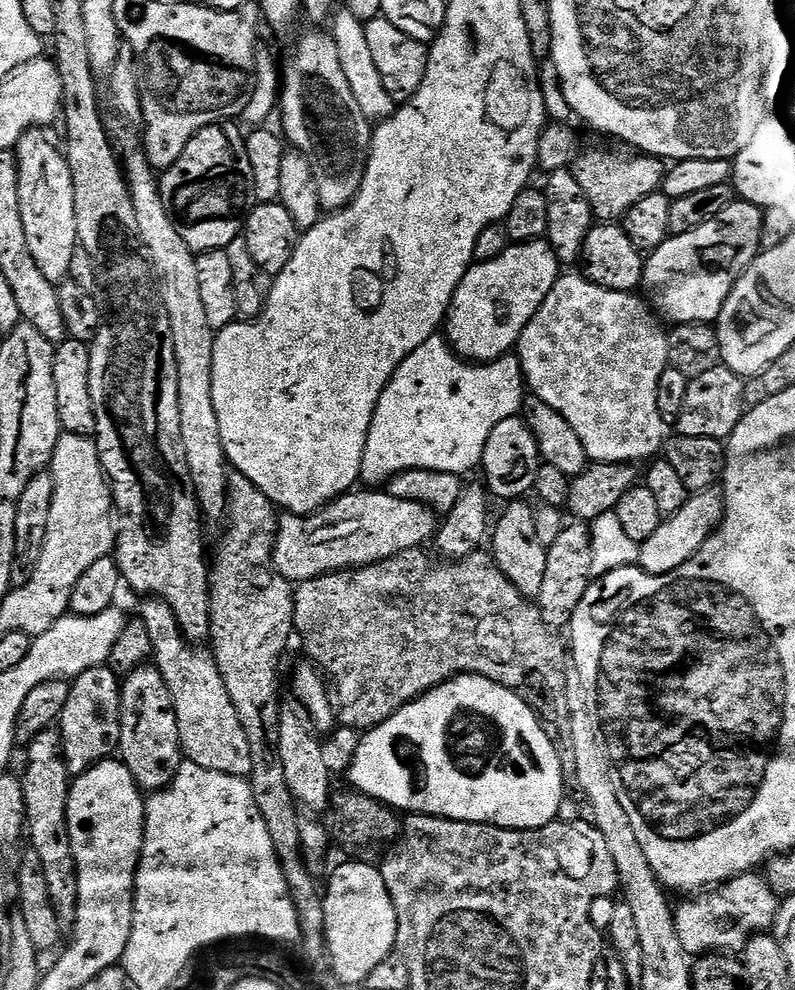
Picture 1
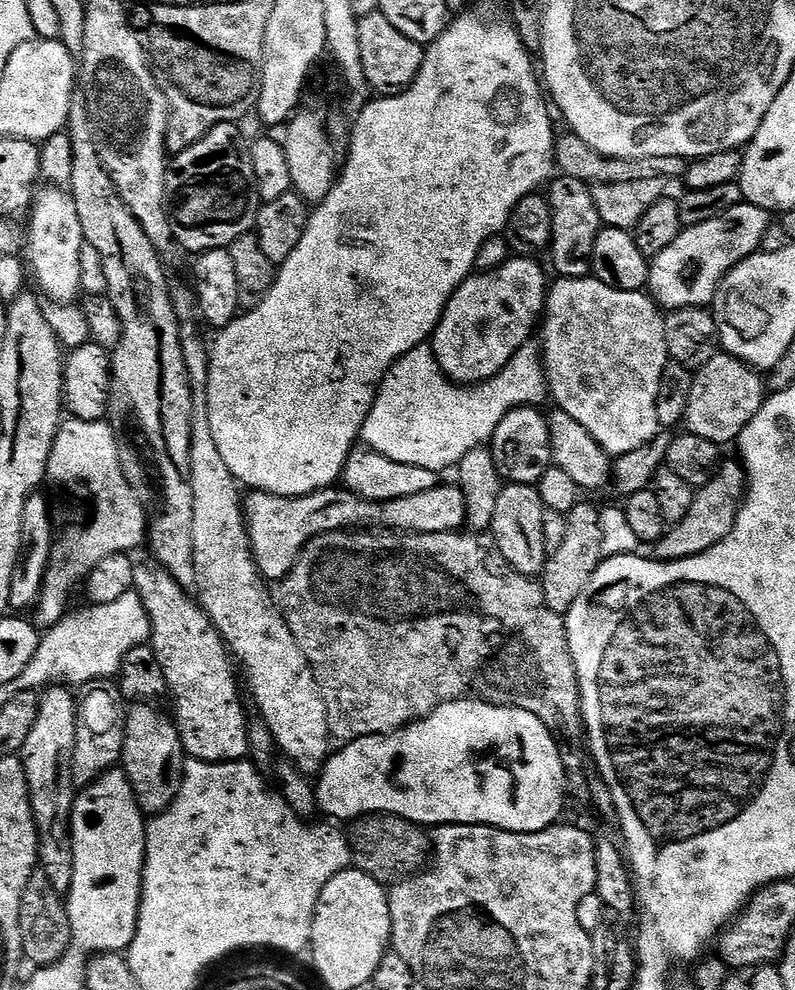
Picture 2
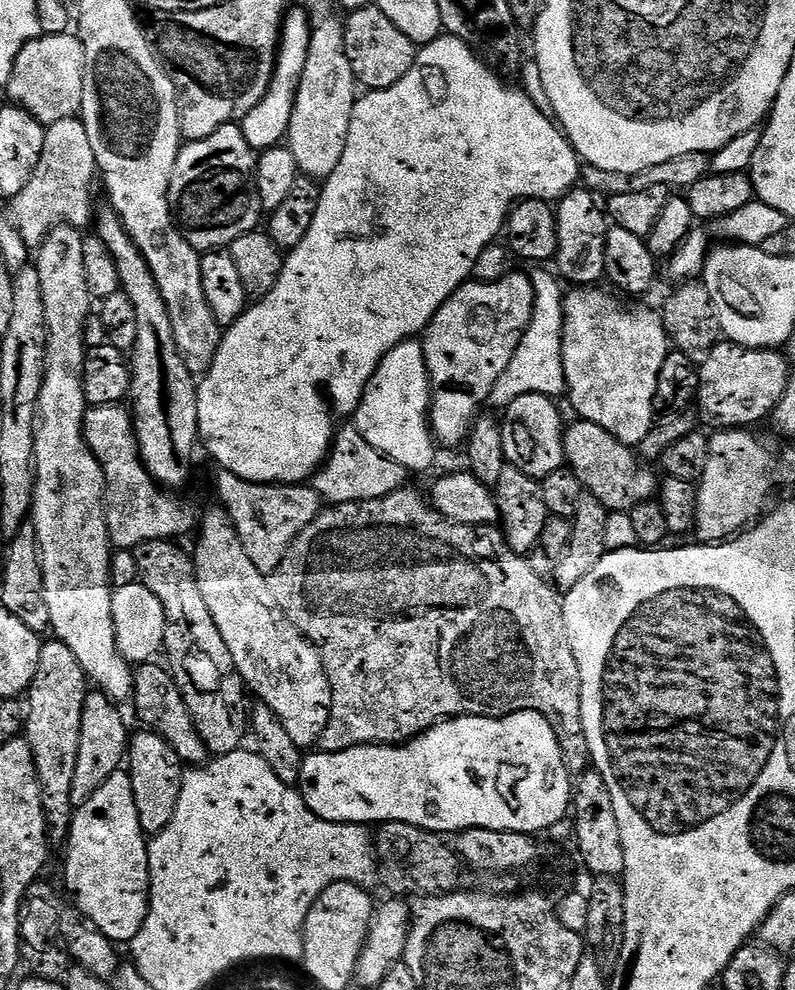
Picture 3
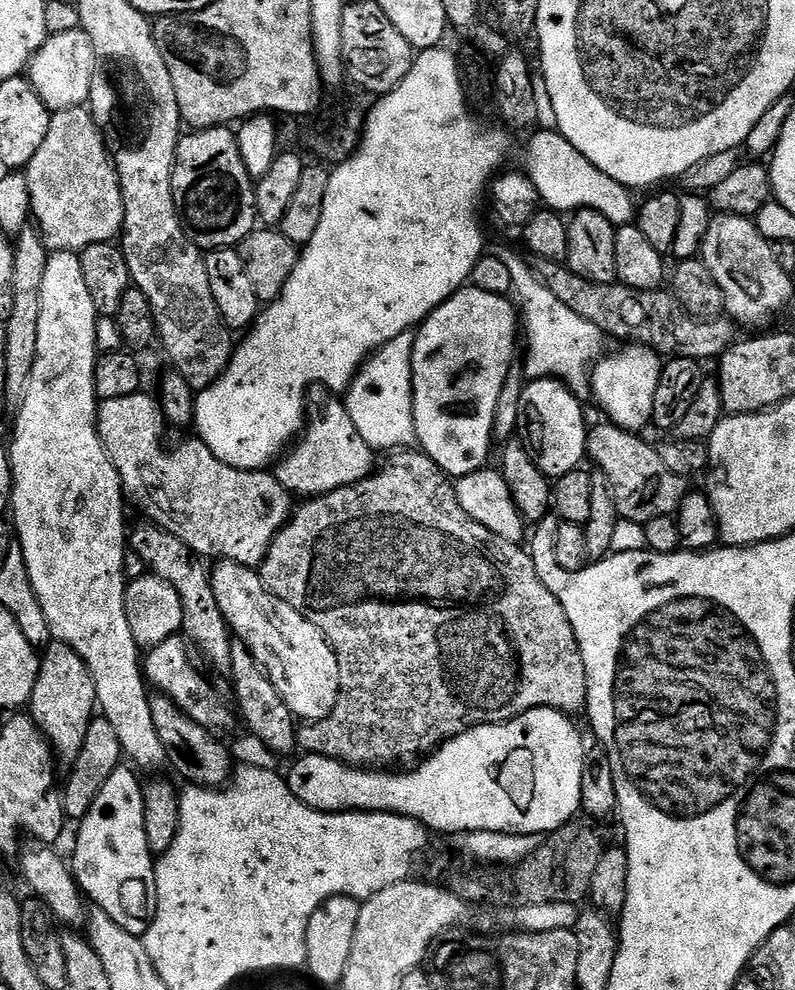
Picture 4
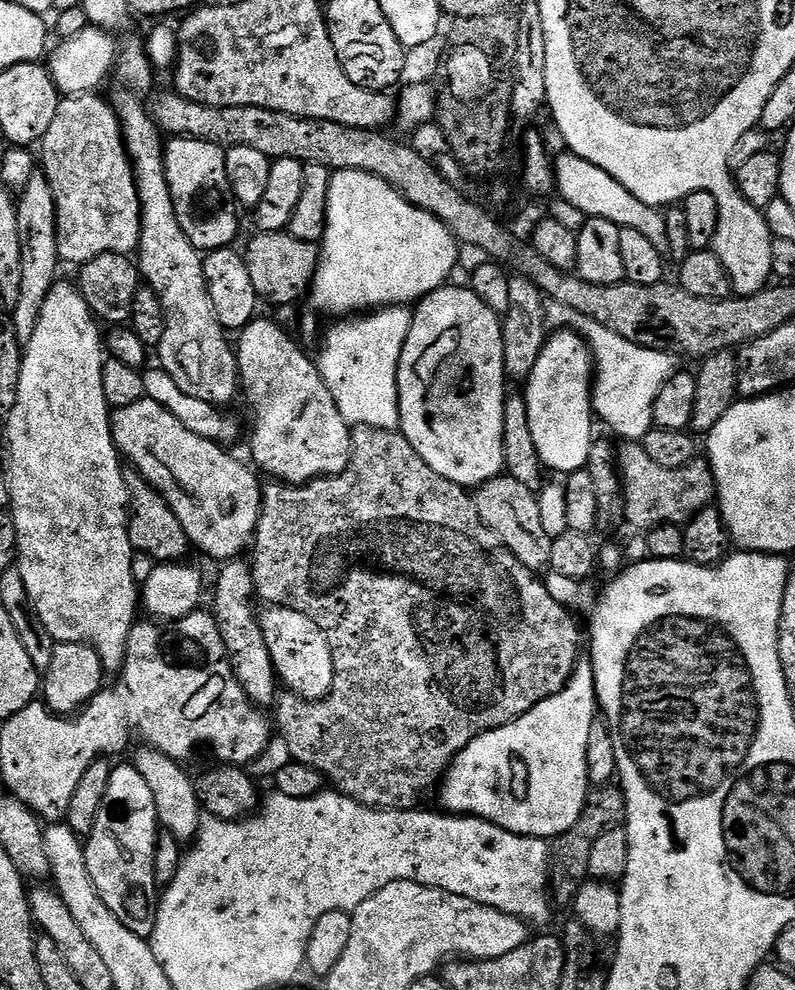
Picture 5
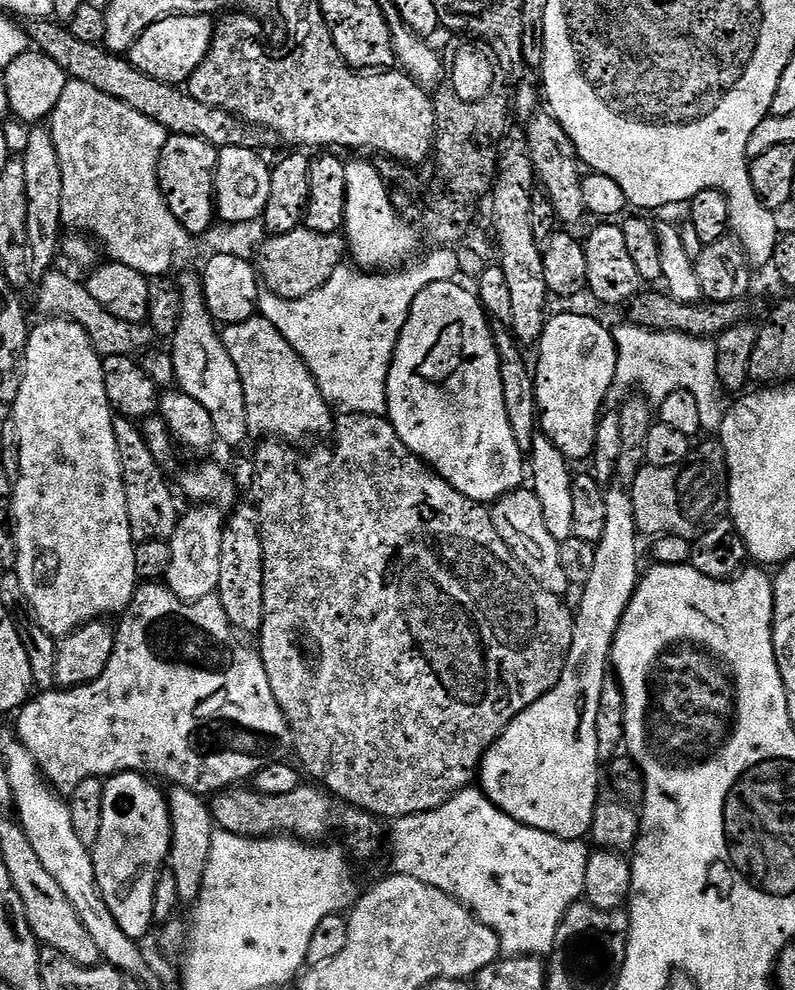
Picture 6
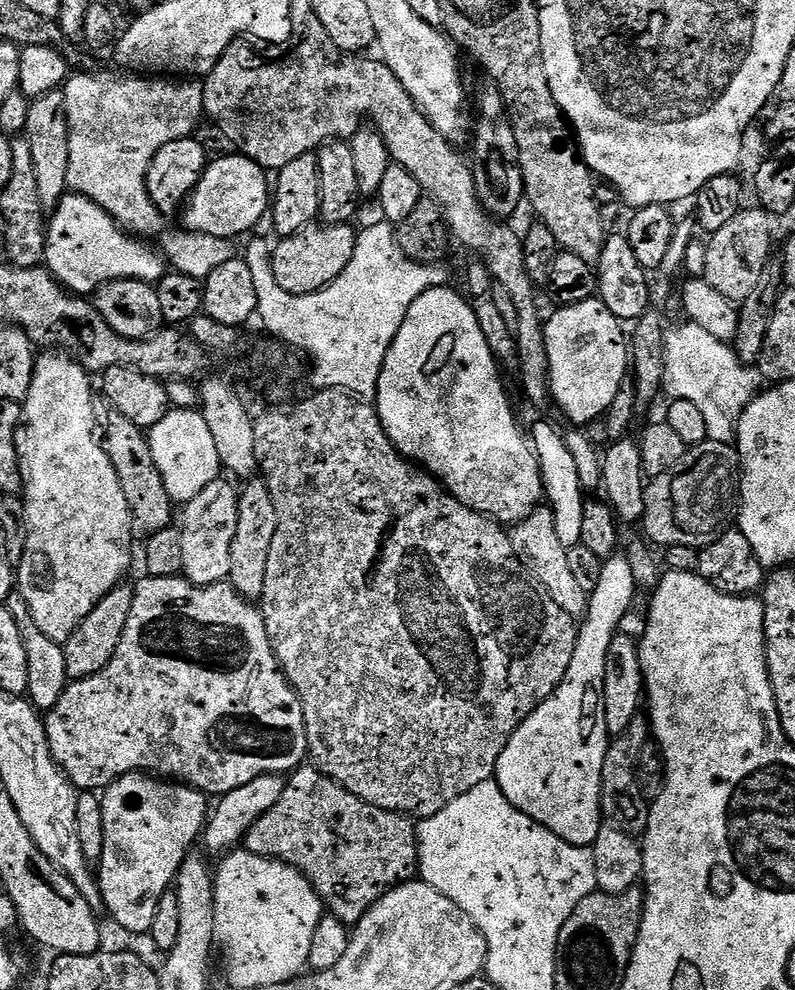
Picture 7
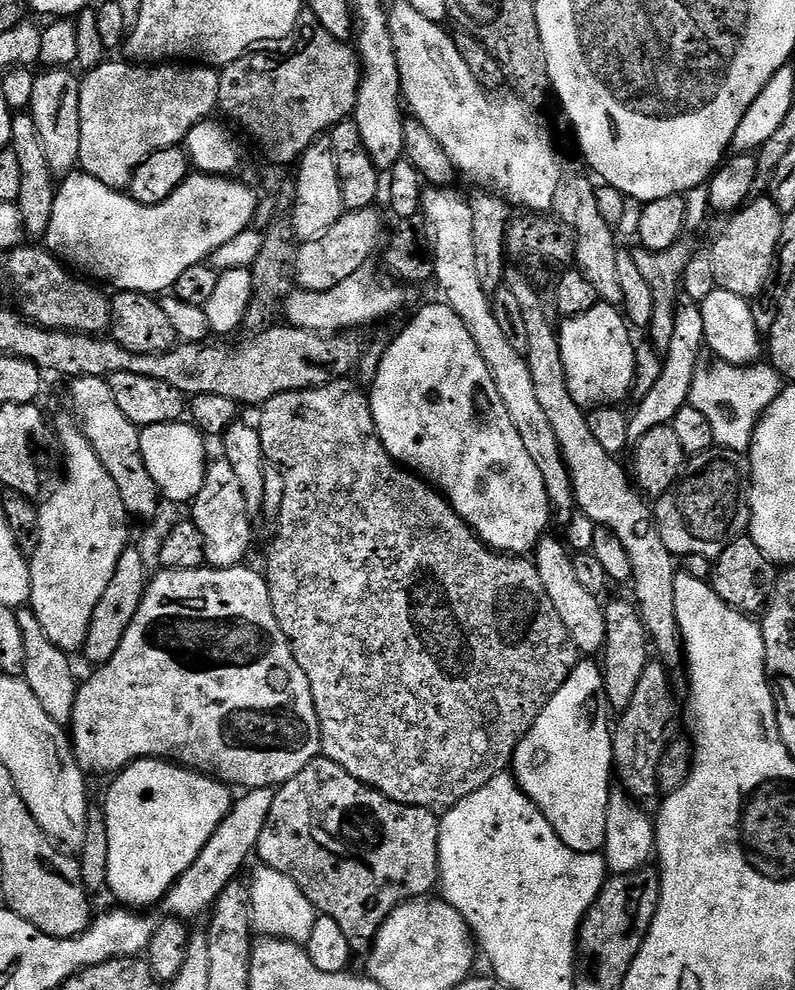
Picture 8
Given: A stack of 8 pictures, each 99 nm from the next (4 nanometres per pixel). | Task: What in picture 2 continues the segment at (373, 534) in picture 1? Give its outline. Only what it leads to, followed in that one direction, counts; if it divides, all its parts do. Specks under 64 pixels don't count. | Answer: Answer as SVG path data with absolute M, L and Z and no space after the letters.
M441 482L434 490L422 490L413 496L400 496L396 500L389 500L387 504L376 504L373 500L361 500L343 486L323 488L305 496L279 496L269 492L249 491L242 500L244 518L248 525L248 537L252 543L252 555L256 558L256 565L260 567L260 574L265 581L283 581L289 570L296 565L300 552L315 536L327 532L343 532L355 529L357 526L380 526L398 532L458 532L465 527L468 515L466 514L466 498L462 490L455 484Z

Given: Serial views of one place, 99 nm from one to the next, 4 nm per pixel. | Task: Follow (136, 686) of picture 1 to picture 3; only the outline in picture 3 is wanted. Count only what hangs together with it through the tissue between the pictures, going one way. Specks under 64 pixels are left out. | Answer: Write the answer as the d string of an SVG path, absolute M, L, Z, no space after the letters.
M140 731L144 732L137 736L135 733L128 745L126 771L134 786L134 806L138 806L138 822L145 837L151 838L170 826L170 818L174 818L174 810L178 810L178 794L182 794L182 778L186 765L156 732Z

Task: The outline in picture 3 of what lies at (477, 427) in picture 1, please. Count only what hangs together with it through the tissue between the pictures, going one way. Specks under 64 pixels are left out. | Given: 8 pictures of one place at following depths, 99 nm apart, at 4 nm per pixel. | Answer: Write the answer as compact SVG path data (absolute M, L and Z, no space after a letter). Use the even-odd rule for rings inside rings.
M536 266L531 269L530 275L536 295L534 298L534 314L522 342L518 342L518 350L514 350L514 358L510 358L510 366L506 366L502 378L498 378L498 382L492 391L490 404L497 410L507 408L514 402L514 398L522 398L526 394L542 394L553 398L560 398L565 395L568 383L566 382L566 374L562 370L562 330L564 329L564 297L566 292L565 289L560 289L562 287L561 281L551 271L548 273L546 269L547 267L544 266ZM416 338L403 340L398 346L394 346L394 350L386 354L386 358L382 358L374 378L370 378L362 402L354 413L354 427L360 431L362 438L366 438L366 442L370 442L370 446L374 446L374 450L394 458L394 462L408 469L409 473L424 472L435 462L436 448L438 449L430 423L431 407L432 383L428 381L423 343Z

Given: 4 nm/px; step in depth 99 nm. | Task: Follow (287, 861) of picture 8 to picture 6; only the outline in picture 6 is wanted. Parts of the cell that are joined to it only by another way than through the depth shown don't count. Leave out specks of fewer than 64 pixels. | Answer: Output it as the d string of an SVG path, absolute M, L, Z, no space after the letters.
M244 786L225 788L211 797L212 823L221 832L238 834L251 840L291 834L297 840L320 842L331 828L337 828L344 835L343 843L353 857L356 855L360 860L370 859L380 848L381 821L371 812L362 812L359 808L353 808L351 804L336 803L327 791L316 786L311 787L301 786L290 794L273 796L263 796L255 790L247 792L244 789L247 787Z

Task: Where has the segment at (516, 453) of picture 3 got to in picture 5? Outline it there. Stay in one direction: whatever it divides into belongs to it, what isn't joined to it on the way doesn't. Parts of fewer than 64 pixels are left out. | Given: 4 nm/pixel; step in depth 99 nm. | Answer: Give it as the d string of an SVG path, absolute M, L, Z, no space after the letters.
M560 330L549 335L542 354L535 364L530 378L523 385L522 395L526 402L526 414L530 422L530 434L534 438L534 447L538 449L538 458L545 469L552 472L579 472L587 469L590 458L590 446L594 439L592 433L592 385L594 383L594 357L589 351L588 342L578 332Z

